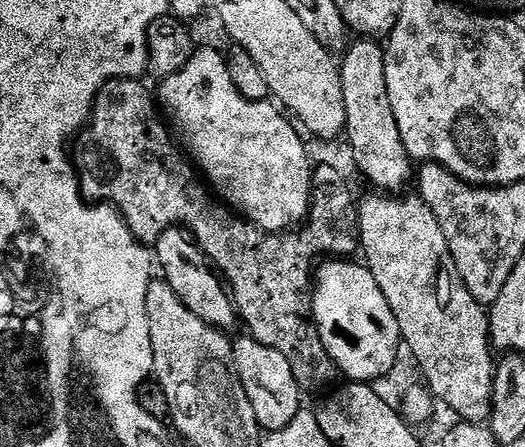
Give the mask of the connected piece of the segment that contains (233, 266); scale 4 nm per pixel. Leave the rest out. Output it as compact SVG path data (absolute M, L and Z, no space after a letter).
M120 77L108 81L97 92L89 123L75 141L75 168L77 180L81 182L82 197L93 203L112 205L127 223L135 239L146 247L156 246L163 231L174 227L184 227L188 230L195 238L197 246L223 274L231 290L233 303L243 318L243 325L245 321L246 327L249 328L246 329L248 336L261 345L279 351L279 355L283 355L283 359L291 363L295 383L301 388L302 394L317 393L325 388L328 390L334 384L332 381L339 377L339 370L327 347L323 347L323 339L313 322L313 260L324 253L333 253L329 255L337 259L349 259L352 258L353 252L356 254L360 250L359 201L358 198L353 198L353 189L349 186L348 179L333 165L316 166L313 169L313 200L309 203L307 224L296 231L267 233L226 207L206 188L198 170L179 148L174 134L167 128L159 112L158 102L145 83L141 79Z

